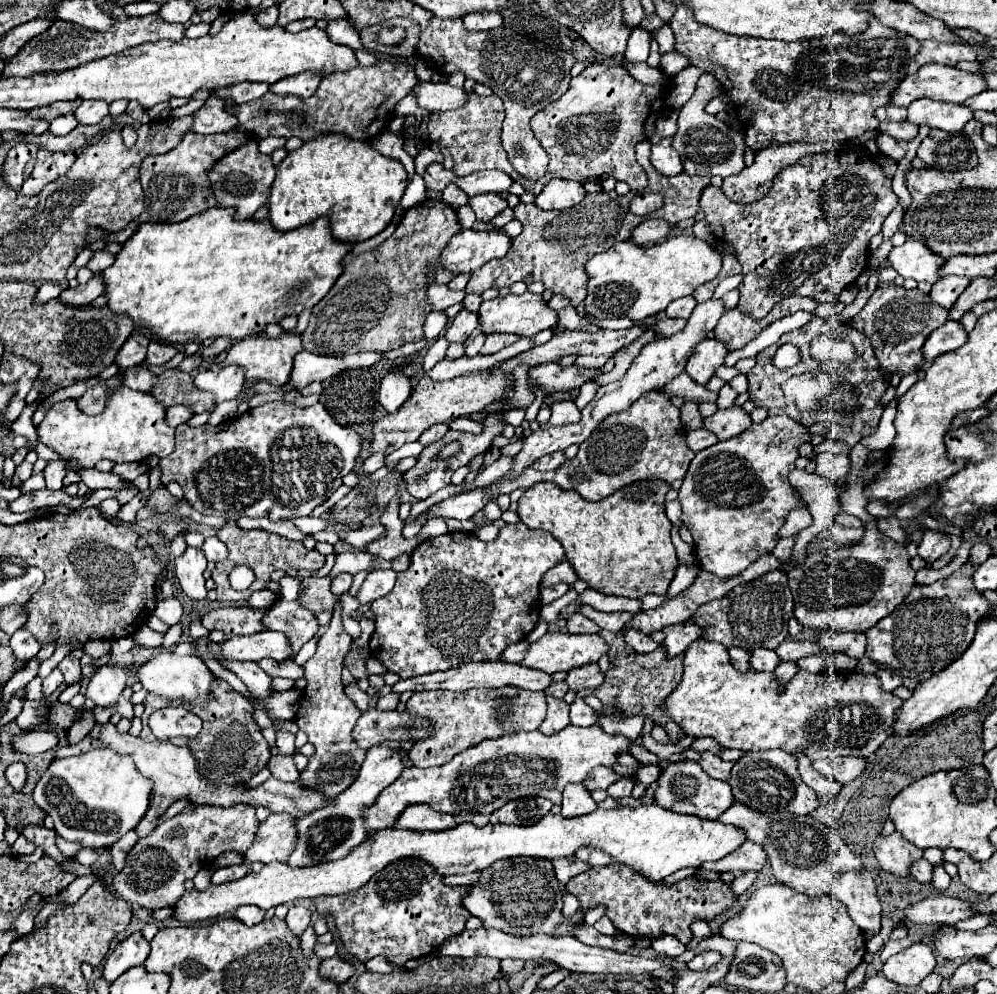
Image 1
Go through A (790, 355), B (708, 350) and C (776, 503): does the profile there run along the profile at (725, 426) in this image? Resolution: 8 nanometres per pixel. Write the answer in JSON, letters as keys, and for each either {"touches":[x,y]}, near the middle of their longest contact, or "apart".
{"A":"apart","B":"apart","C":{"touches":[736,435]}}

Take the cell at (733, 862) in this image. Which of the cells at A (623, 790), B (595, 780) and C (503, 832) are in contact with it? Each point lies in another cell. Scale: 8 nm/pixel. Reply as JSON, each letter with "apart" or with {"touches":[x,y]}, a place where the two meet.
{"A":"apart","B":"apart","C":{"touches":[724,856]}}

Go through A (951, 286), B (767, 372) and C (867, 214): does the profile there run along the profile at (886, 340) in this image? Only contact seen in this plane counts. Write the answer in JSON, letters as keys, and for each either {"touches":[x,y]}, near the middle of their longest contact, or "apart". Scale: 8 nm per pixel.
{"A":{"touches":[938,303]},"B":{"touches":[873,351]},"C":"apart"}

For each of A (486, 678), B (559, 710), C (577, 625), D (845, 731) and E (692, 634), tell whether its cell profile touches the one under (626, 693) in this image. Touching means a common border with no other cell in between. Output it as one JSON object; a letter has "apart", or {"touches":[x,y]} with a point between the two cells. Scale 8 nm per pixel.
{"A":"apart","B":"apart","C":"apart","D":{"touches":[674,687]},"E":{"touches":[665,655]}}

